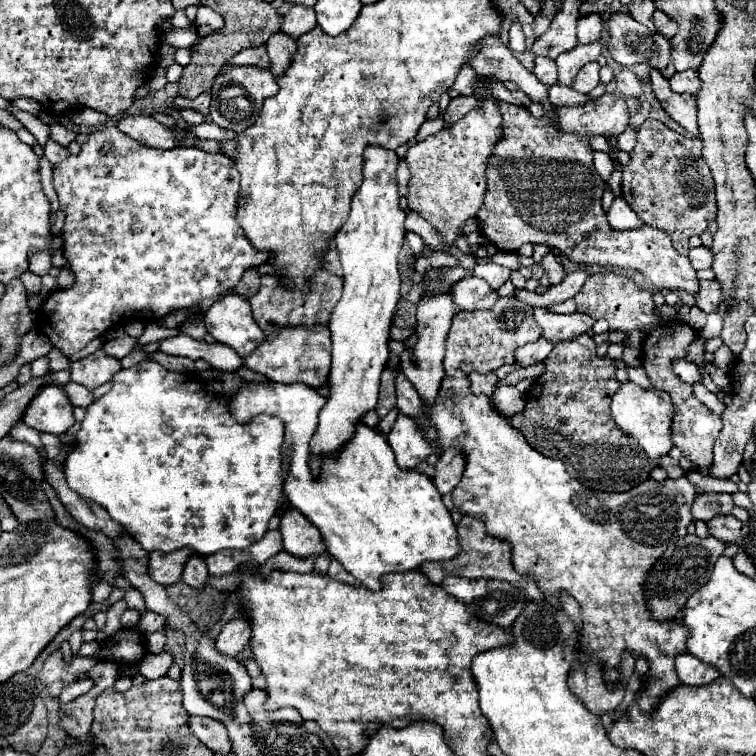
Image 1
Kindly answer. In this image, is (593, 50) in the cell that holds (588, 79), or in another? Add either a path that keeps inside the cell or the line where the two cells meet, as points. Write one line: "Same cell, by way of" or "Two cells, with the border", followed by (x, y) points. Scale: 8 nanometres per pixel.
Two cells, with the border (572, 87), (574, 78), (576, 78), (577, 73), (580, 72), (580, 70), (586, 64), (597, 61)

